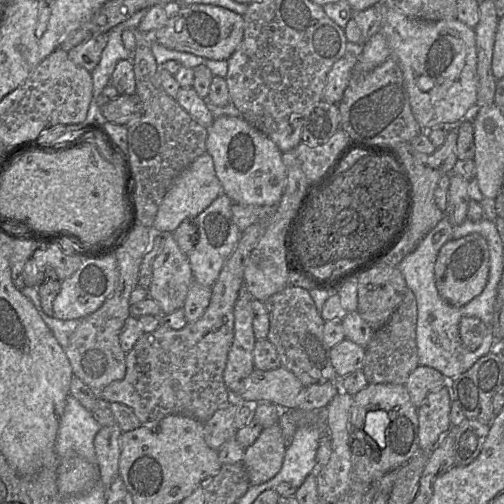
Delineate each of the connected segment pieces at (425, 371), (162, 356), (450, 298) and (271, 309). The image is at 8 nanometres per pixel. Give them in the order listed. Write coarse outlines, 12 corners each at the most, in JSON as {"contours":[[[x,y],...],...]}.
{"contours":[[[418,366],[405,387],[418,409],[448,382],[436,369]],[[276,206],[241,233],[204,314],[159,325],[99,396],[142,426],[206,422],[223,380],[247,260]],[[473,233],[446,242],[434,275],[454,307],[480,295],[489,250]],[[309,291],[264,305],[267,339],[304,387],[338,381]]]}

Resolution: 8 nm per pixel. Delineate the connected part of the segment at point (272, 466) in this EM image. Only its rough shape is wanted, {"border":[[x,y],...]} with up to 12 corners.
{"border":[[279,423],[264,428],[242,461],[251,485],[280,471],[286,444]]}

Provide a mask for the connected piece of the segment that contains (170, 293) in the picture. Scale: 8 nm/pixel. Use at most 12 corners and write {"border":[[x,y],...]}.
{"border":[[173,234],[153,262],[148,296],[162,315],[183,308],[194,279]]}

